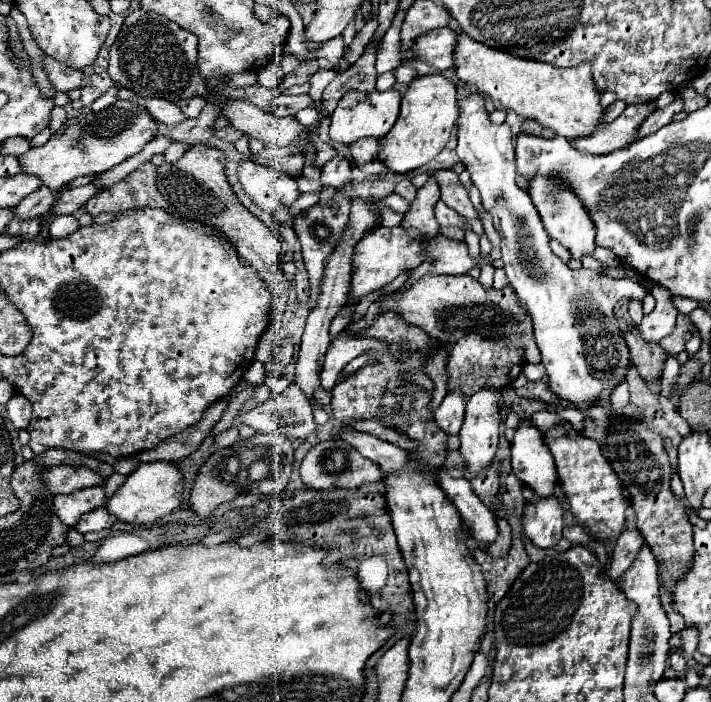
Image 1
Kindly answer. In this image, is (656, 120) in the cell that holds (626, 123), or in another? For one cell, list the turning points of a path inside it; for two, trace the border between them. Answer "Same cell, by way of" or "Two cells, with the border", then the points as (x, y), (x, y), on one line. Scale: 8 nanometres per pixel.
Two cells, with the border (636, 140), (636, 129), (656, 109)

